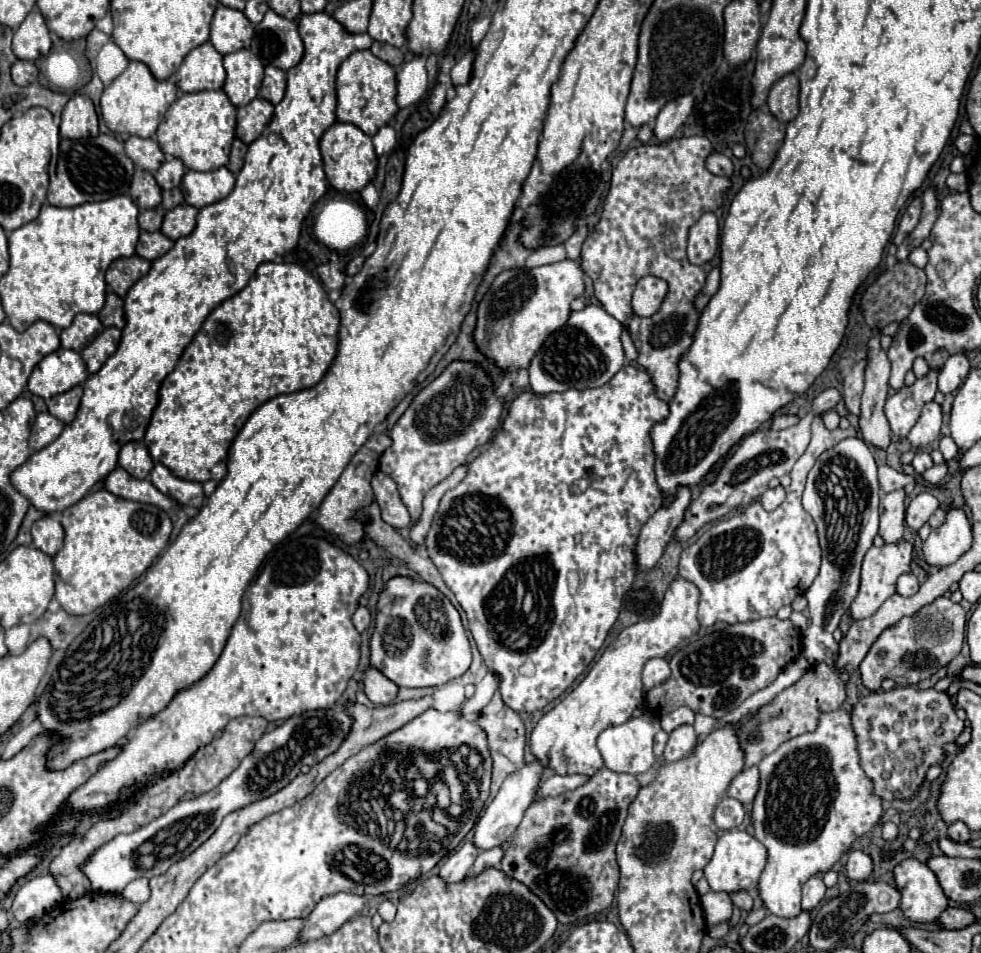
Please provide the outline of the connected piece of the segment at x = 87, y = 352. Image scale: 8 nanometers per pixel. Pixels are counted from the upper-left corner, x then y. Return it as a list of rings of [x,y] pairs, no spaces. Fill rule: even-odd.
[[[105,328],[89,346],[85,346],[81,356],[85,360],[89,374],[99,372],[99,368],[105,364],[105,360],[117,350],[119,340],[121,340],[119,328]]]

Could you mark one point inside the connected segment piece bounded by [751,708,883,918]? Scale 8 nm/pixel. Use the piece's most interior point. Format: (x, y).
(814, 800)

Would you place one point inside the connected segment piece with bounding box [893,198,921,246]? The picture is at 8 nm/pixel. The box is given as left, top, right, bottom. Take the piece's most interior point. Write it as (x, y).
(910, 217)

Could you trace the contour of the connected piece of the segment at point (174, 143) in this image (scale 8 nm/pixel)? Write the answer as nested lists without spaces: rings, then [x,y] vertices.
[[[223,90],[179,94],[179,98],[165,112],[165,120],[157,128],[157,140],[167,158],[179,158],[191,170],[215,170],[227,164],[231,142],[235,138],[235,106],[229,102]]]

